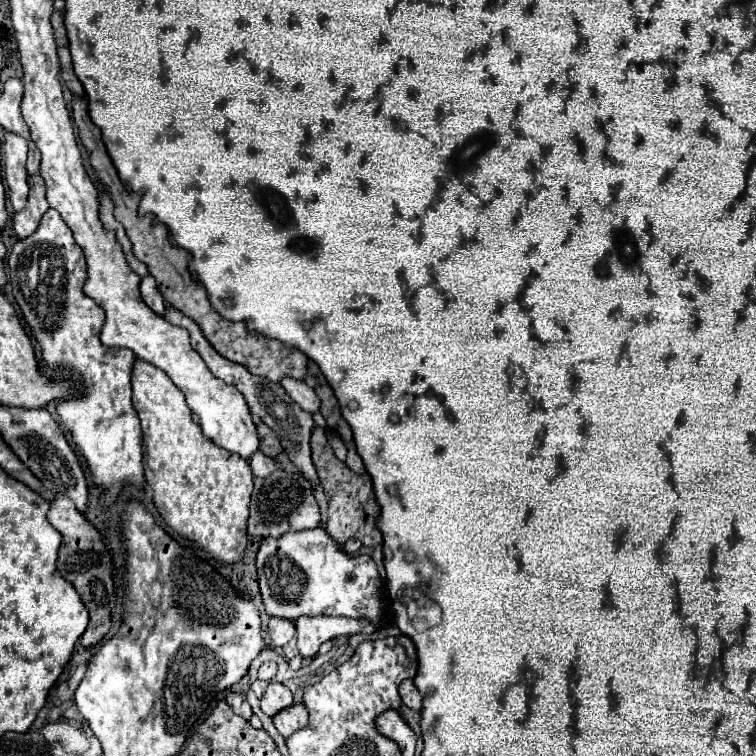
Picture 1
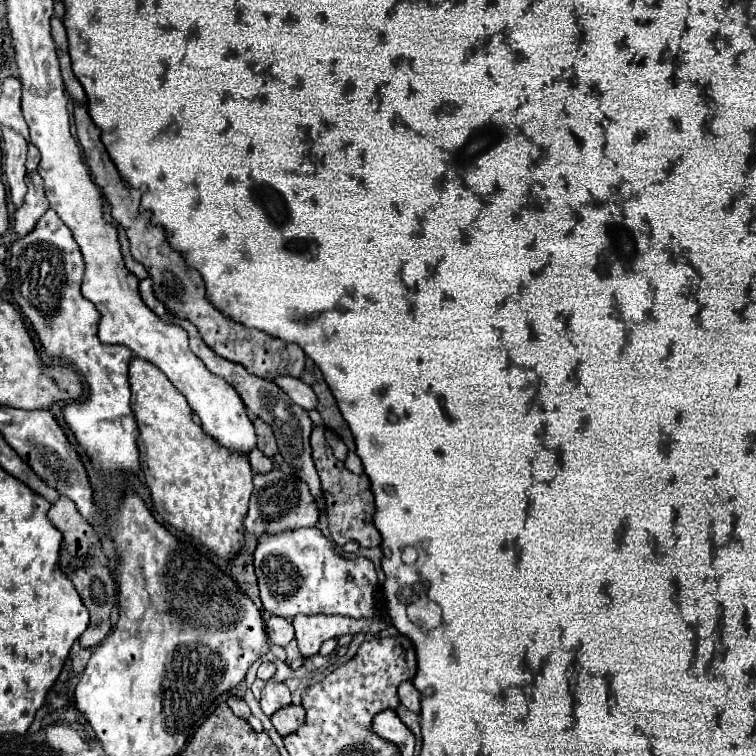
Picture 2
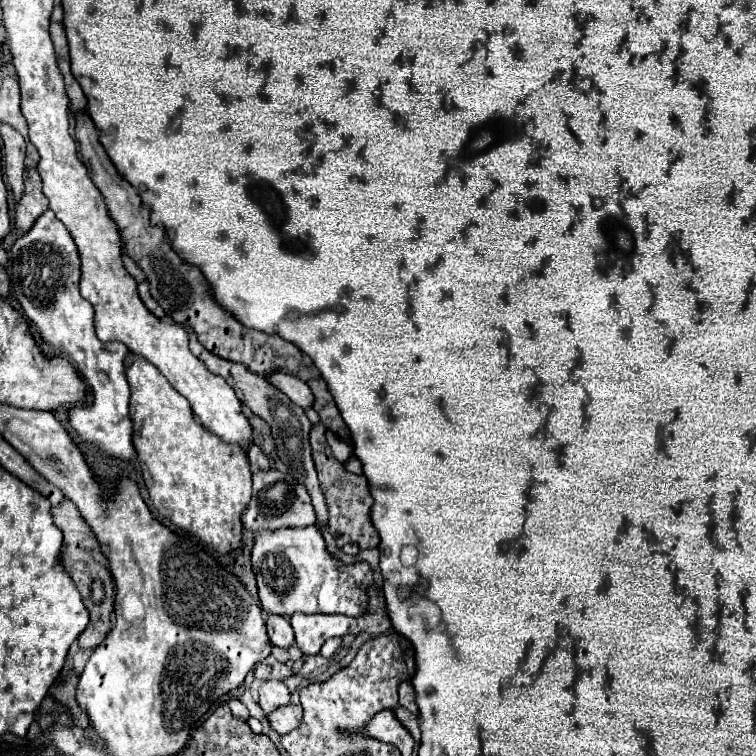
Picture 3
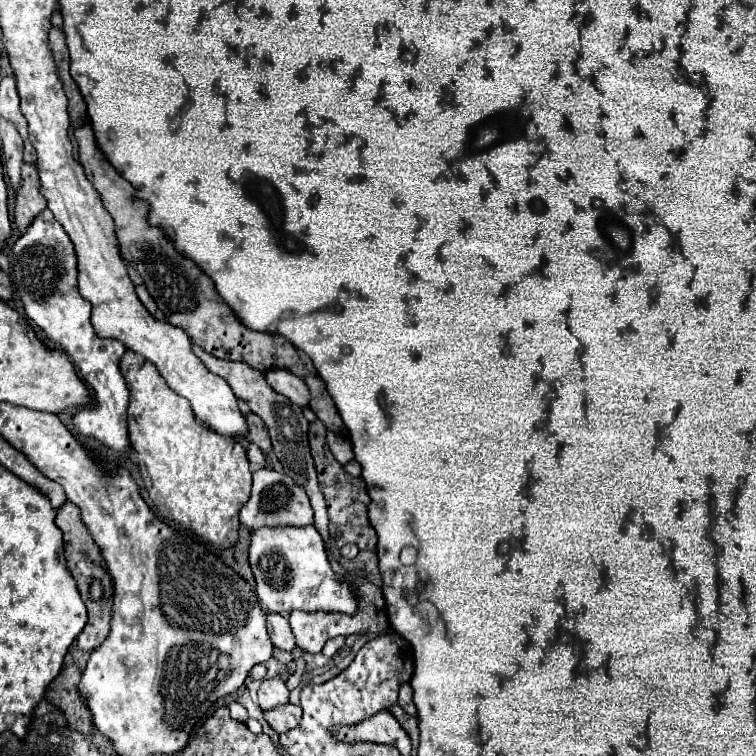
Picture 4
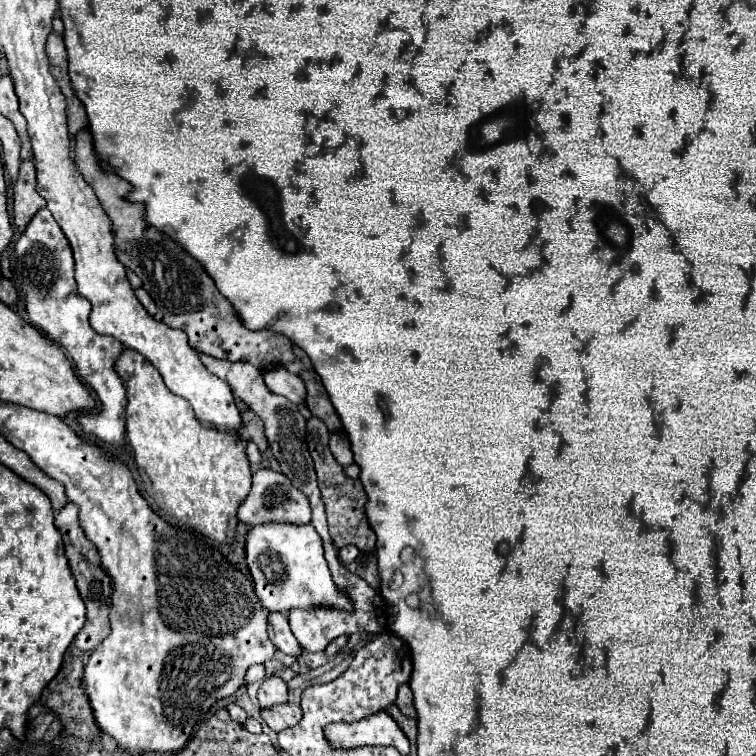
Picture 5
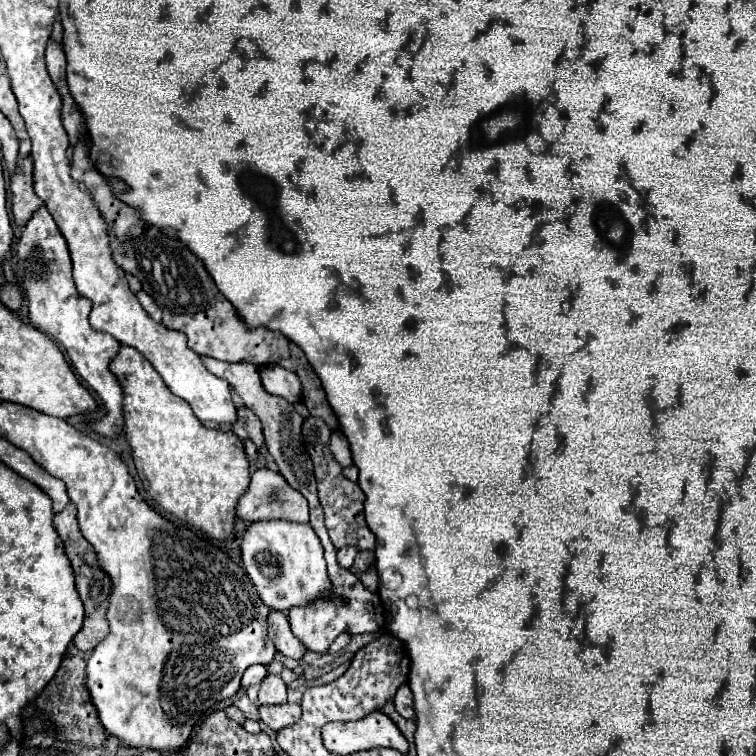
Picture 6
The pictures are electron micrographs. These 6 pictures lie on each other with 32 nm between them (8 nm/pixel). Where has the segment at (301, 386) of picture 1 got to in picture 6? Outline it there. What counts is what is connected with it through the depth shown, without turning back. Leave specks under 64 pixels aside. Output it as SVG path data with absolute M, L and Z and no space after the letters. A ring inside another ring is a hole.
M274 364L274 366L260 368L260 378L262 378L262 384L268 392L282 396L288 402L300 402L302 388L300 388L300 380L294 372Z

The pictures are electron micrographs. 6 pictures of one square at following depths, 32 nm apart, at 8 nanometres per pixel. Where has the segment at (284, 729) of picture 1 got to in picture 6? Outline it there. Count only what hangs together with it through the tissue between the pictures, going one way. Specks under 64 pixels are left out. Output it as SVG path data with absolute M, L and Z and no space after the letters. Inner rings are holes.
M284 702L280 706L258 706L258 716L264 724L268 724L274 732L288 726L288 724L294 724L300 720L300 706L298 704L290 704L290 702Z

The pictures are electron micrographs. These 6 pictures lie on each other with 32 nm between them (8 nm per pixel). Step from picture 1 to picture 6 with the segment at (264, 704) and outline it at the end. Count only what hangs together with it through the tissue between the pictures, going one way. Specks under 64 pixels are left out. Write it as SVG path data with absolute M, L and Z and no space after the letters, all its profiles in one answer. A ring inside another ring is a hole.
M268 674L258 690L260 704L284 704L286 702L286 684L278 674Z

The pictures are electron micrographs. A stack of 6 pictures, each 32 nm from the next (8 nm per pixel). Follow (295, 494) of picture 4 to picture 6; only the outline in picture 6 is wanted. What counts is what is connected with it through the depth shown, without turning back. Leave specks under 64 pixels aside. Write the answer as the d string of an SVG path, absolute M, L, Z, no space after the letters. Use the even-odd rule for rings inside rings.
M260 468L252 474L248 490L238 500L236 516L242 518L246 524L252 524L252 522L258 522L258 520L270 520L270 518L284 518L284 520L292 520L292 522L308 522L308 502L278 472L272 472L268 468Z

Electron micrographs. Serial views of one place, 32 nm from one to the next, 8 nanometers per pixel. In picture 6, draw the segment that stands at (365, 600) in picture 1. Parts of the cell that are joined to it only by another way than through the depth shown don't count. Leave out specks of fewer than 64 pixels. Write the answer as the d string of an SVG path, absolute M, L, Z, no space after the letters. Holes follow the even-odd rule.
M258 520L256 524L248 524L242 534L240 554L246 574L258 588L258 596L272 610L288 612L292 606L328 598L332 592L324 550L310 524L290 520Z

